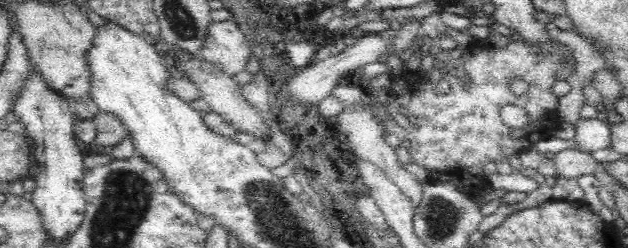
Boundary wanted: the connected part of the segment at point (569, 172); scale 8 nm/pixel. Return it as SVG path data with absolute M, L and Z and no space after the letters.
M565 149L555 153L547 154L547 159L553 160L555 175L559 178L578 179L585 175L591 175L595 166L599 164L591 153L582 153L577 149Z

